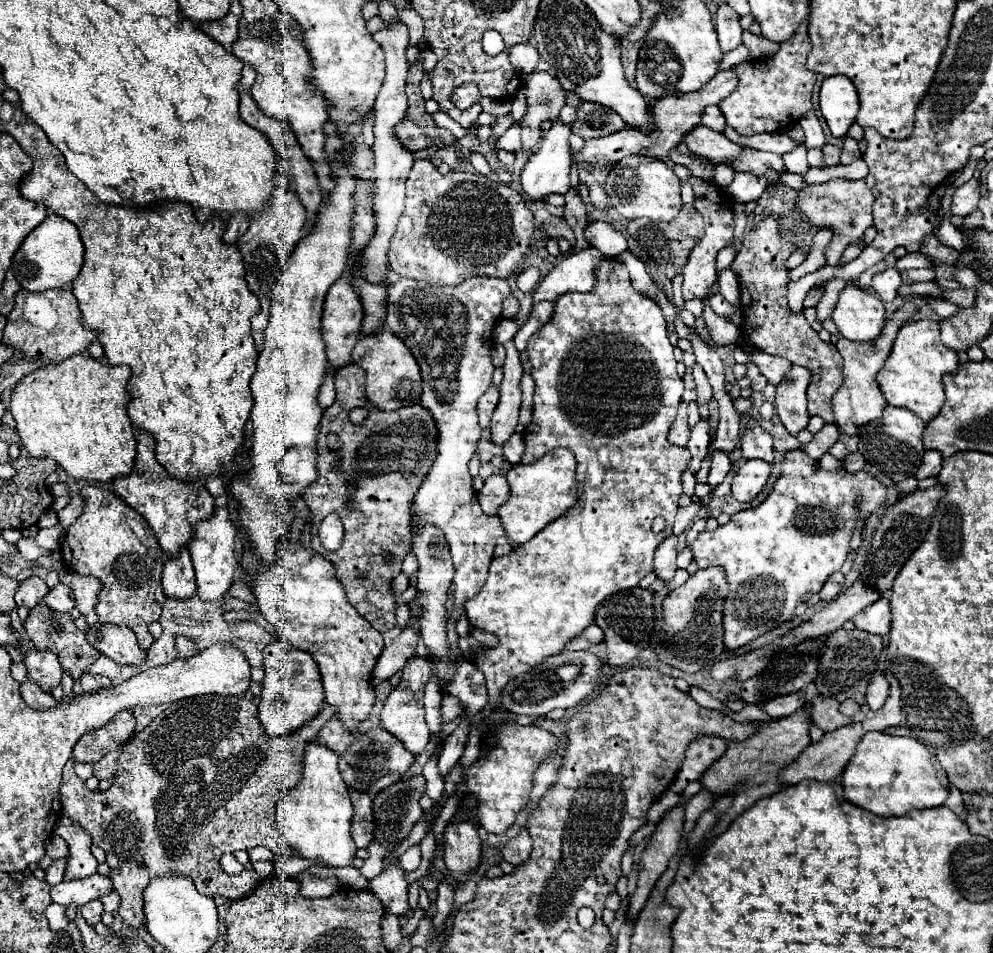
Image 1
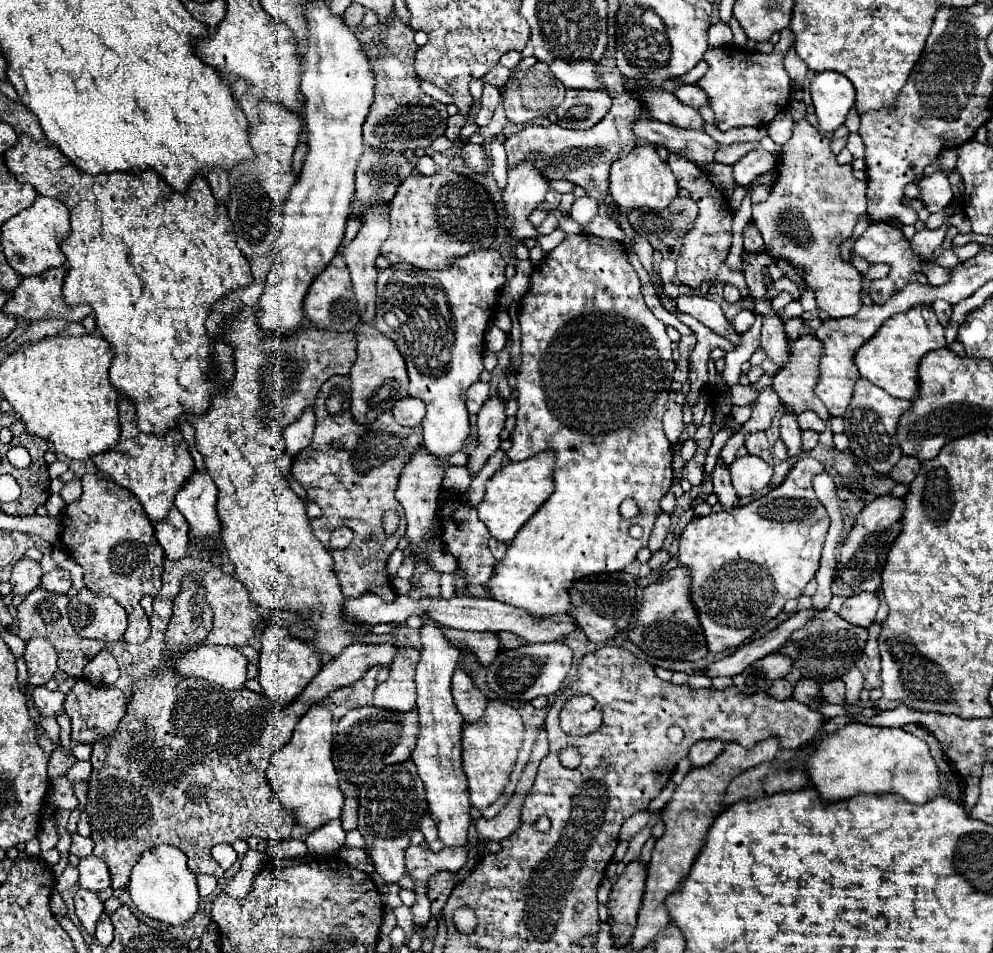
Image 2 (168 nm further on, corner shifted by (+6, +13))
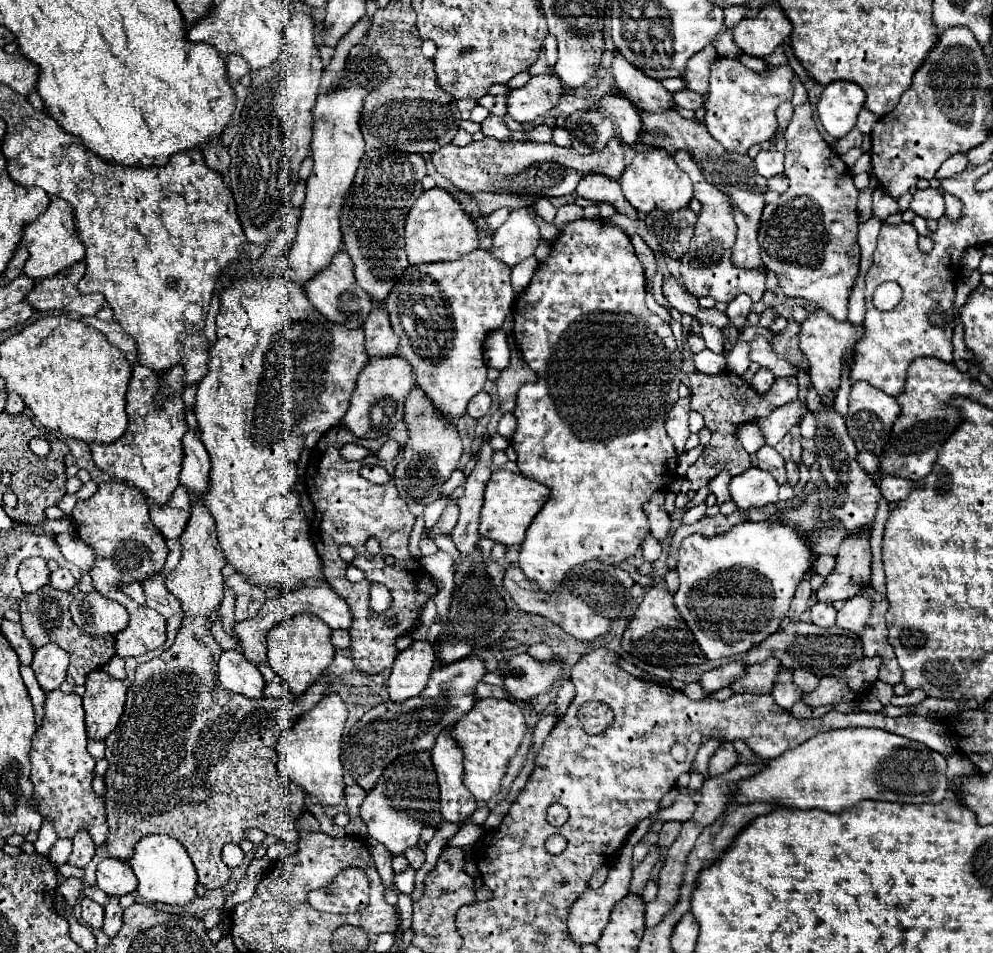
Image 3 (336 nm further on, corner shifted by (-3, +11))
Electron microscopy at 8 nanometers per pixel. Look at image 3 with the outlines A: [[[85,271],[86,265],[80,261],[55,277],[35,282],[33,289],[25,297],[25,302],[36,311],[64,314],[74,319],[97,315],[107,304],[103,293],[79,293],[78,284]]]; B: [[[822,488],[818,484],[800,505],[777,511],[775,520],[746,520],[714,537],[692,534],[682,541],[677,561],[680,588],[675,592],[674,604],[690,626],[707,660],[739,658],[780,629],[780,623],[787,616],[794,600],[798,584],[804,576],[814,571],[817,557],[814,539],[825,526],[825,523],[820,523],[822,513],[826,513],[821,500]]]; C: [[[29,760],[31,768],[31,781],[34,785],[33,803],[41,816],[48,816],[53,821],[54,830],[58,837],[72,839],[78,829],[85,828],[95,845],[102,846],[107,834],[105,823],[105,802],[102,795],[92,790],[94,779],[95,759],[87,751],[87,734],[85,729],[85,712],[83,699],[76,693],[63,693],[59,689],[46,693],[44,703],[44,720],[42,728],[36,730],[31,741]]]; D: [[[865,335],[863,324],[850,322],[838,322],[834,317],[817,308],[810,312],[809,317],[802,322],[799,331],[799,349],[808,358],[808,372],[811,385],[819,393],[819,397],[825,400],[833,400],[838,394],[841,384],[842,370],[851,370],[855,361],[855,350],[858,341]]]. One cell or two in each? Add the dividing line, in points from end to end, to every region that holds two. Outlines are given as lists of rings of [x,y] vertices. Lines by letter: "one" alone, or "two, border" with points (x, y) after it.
A: one
B: one
C: one
D: one

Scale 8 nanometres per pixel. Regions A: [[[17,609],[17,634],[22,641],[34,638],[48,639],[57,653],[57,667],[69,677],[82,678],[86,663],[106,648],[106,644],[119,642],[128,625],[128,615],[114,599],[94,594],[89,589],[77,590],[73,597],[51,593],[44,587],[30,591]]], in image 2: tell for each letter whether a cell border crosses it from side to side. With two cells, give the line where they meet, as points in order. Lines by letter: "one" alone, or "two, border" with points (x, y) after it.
A: two, border (70, 598), (67, 601), (67, 614), (74, 630), (80, 636), (95, 638), (106, 643)

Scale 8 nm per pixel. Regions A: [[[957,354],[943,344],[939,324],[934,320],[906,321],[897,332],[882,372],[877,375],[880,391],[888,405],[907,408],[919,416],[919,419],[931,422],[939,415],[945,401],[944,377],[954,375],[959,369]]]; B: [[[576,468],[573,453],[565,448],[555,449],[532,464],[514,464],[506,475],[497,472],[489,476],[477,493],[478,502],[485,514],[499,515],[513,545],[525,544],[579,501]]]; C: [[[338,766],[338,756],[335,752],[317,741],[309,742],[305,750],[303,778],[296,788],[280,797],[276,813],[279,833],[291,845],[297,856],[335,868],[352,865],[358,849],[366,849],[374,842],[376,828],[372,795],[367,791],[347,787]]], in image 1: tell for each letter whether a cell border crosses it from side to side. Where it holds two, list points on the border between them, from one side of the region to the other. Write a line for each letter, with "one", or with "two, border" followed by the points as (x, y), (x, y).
A: one
B: two, border (506, 475), (510, 495), (498, 508), (498, 514)
C: two, border (349, 788), (348, 794), (353, 809), (349, 828), (350, 836), (358, 848)

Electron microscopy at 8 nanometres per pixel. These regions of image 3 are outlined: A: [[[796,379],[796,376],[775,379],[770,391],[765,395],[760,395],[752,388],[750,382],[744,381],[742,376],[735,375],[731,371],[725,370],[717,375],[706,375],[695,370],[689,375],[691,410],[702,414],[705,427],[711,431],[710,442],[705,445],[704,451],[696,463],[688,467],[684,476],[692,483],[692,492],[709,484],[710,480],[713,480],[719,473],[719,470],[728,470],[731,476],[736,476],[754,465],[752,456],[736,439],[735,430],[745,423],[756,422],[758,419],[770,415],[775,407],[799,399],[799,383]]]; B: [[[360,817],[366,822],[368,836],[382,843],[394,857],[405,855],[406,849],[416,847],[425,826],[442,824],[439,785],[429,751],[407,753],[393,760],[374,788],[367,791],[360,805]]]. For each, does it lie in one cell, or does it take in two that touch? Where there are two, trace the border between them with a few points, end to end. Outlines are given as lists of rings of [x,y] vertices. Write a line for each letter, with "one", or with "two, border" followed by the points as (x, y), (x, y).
A: one
B: one

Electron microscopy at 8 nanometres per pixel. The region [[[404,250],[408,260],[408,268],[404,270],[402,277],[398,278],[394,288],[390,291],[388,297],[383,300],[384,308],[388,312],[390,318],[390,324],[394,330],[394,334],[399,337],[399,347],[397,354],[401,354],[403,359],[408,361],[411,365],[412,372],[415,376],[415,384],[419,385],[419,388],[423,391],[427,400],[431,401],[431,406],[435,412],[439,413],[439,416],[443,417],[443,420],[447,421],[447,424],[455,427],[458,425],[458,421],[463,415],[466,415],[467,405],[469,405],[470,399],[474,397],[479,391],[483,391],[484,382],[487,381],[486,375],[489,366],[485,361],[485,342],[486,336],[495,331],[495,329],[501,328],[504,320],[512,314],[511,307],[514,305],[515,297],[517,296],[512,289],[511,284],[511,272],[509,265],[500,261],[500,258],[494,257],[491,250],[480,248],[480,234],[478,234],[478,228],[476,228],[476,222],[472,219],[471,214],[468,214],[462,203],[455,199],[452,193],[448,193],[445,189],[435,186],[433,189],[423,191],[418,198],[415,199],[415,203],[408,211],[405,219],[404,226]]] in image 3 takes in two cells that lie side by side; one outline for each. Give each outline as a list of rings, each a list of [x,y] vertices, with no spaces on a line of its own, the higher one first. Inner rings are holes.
[[[435,186],[423,191],[408,211],[404,226],[404,250],[409,264],[423,265],[457,261],[480,248],[476,222],[452,193]]]
[[[481,248],[468,253],[465,257],[460,257],[457,261],[423,265],[409,264],[408,268],[404,270],[402,277],[399,277],[396,284],[394,284],[394,288],[392,288],[388,297],[383,300],[384,308],[386,308],[388,312],[394,334],[399,337],[397,354],[401,354],[401,357],[408,361],[415,376],[415,384],[419,385],[424,396],[427,397],[427,400],[431,401],[431,406],[434,408],[435,412],[438,412],[439,416],[443,417],[443,420],[446,420],[447,424],[450,424],[452,427],[458,425],[460,418],[467,414],[466,410],[470,399],[479,393],[479,391],[483,391],[484,382],[487,381],[486,375],[489,366],[487,366],[487,362],[485,361],[486,336],[488,336],[491,331],[501,328],[501,325],[505,322],[504,320],[512,314],[511,307],[514,305],[514,300],[517,295],[514,293],[515,291],[512,289],[512,284],[510,282],[510,269],[509,265],[500,261],[500,258],[494,257],[491,250]]]

